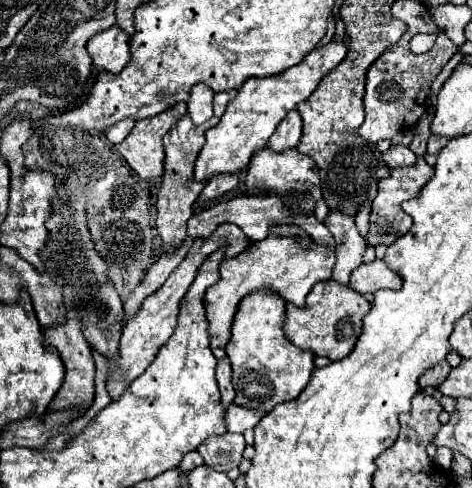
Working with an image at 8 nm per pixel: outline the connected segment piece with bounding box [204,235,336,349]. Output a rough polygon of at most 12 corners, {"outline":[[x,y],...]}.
{"outline":[[268,235],[226,259],[204,295],[210,347],[226,347],[240,301],[260,289],[304,307],[334,251]]}

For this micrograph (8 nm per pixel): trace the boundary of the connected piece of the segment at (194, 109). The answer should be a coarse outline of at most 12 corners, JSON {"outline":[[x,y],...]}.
{"outline":[[202,83],[192,87],[186,105],[194,125],[214,115],[214,93]]}

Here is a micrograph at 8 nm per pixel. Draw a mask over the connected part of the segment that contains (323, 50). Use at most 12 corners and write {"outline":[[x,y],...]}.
{"outline":[[346,39],[246,79],[206,131],[196,179],[246,169],[344,59]]}

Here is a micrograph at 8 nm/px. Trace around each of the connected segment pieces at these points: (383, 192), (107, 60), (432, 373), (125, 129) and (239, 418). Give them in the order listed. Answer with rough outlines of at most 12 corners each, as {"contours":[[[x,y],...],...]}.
{"contours":[[[418,157],[392,169],[372,201],[368,243],[390,245],[412,227],[402,201],[432,179]],[[120,27],[94,35],[86,49],[98,71],[118,73],[130,61]],[[446,359],[420,377],[420,389],[438,387],[452,367]],[[124,119],[106,129],[110,143],[120,143],[136,125],[136,119]],[[232,405],[226,411],[226,427],[244,433],[256,427],[262,413]]]}

